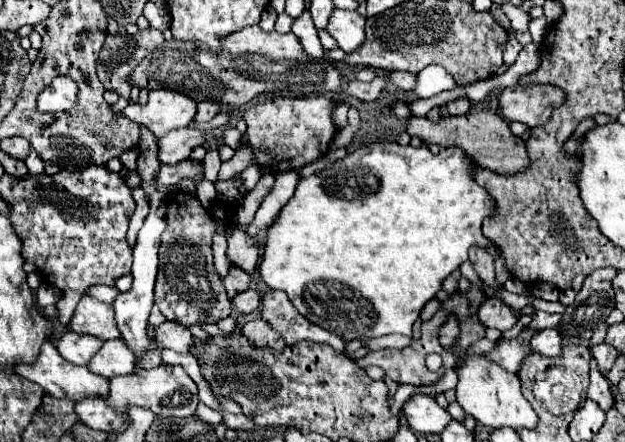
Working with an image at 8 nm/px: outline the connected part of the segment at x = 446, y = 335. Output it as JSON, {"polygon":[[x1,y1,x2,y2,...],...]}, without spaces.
{"polygon":[[450,315,446,325,440,329,440,343,442,343,442,347,448,349,454,343,456,337,458,337,458,321]]}

